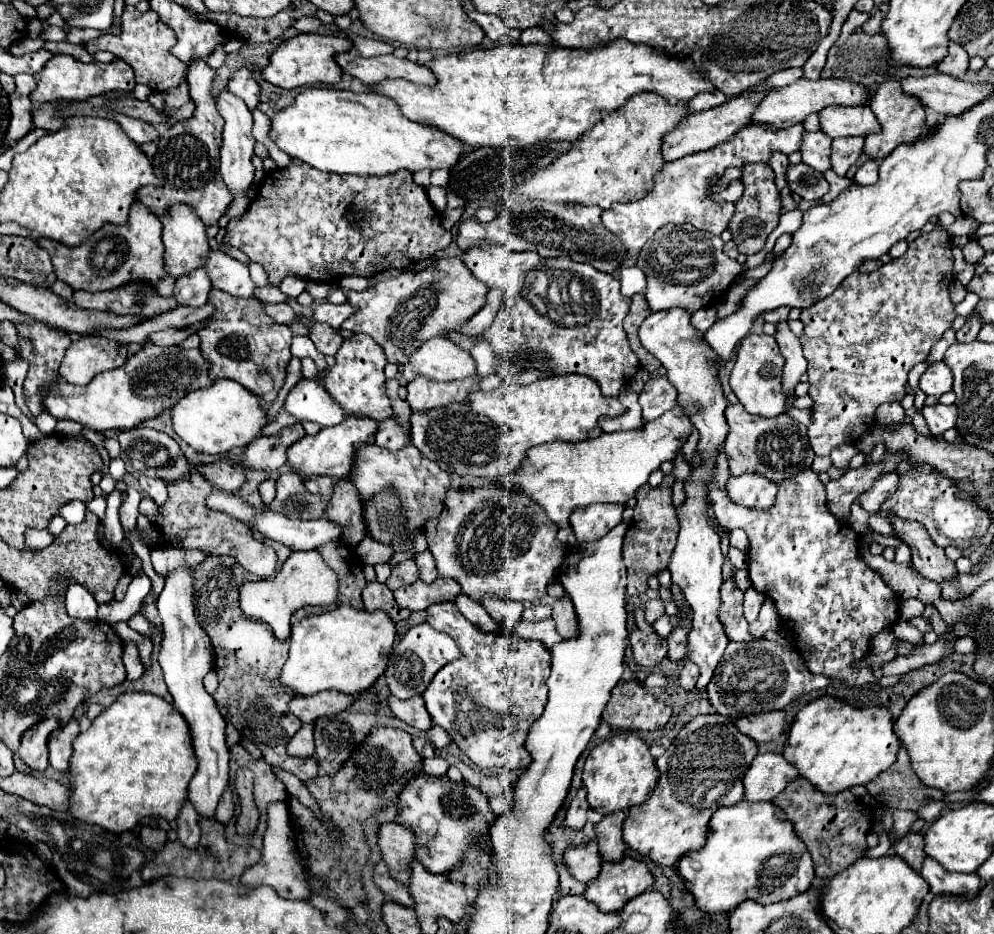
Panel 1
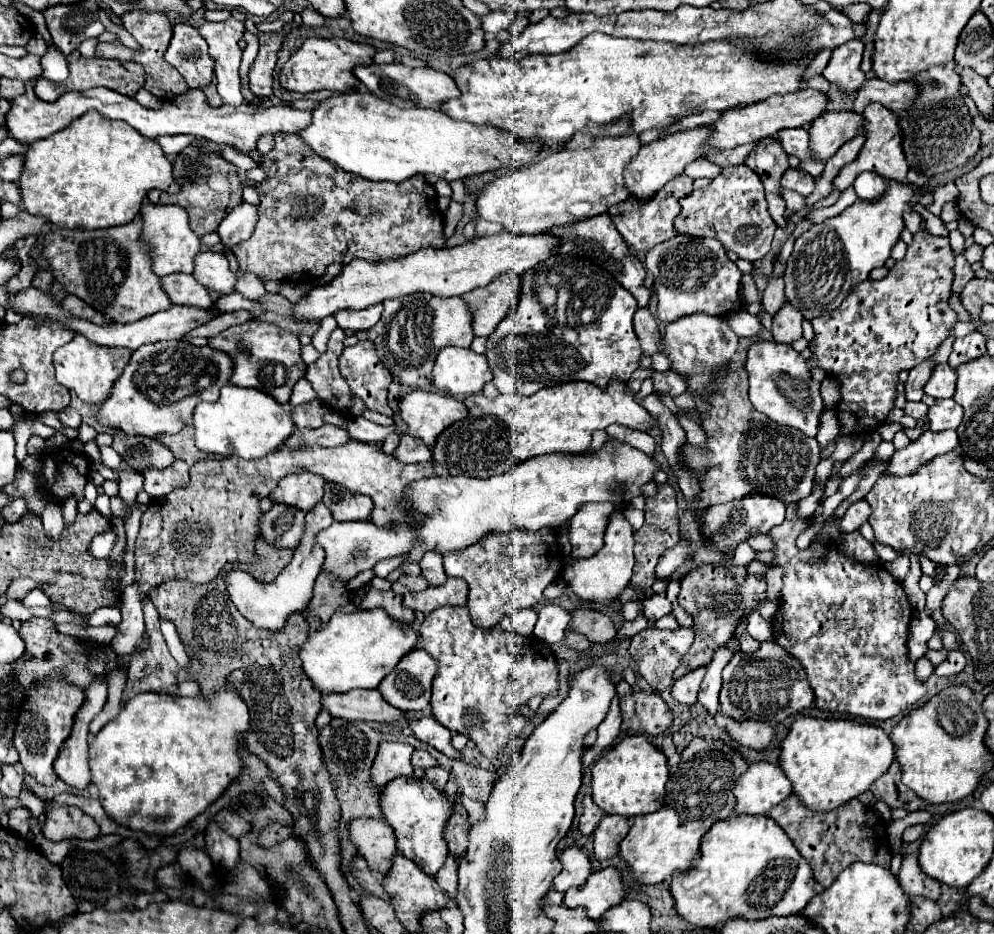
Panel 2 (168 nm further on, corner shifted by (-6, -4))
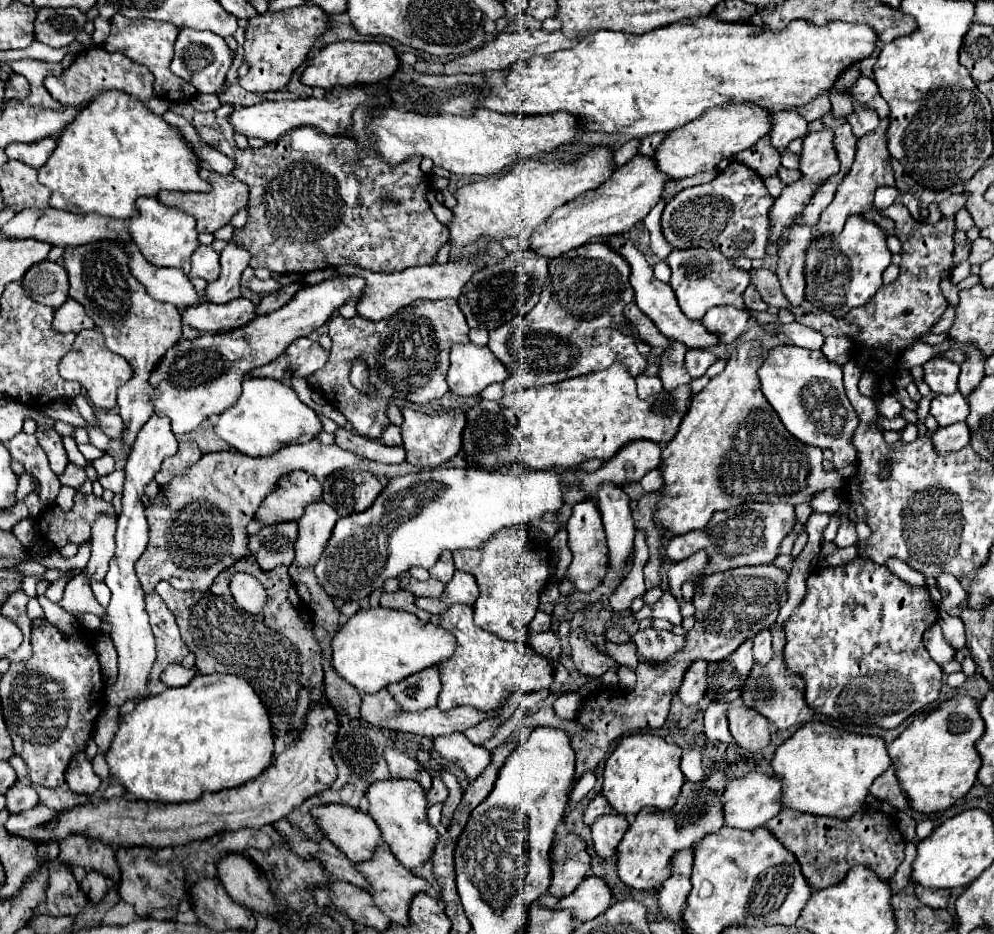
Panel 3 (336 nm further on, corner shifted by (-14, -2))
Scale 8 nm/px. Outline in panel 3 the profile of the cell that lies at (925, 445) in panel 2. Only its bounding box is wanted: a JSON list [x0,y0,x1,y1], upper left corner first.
[932,423,970,451]

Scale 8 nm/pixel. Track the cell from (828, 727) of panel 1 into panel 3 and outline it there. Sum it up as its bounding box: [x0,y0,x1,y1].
[772,723,890,819]

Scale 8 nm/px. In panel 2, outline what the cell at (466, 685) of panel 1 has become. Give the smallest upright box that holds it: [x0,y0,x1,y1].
[420,607,560,759]

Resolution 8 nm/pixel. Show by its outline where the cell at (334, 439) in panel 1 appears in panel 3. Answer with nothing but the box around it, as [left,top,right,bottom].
[256,471,322,525]

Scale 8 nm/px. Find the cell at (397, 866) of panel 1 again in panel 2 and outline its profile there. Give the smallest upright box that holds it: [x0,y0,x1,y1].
[350,819,398,875]

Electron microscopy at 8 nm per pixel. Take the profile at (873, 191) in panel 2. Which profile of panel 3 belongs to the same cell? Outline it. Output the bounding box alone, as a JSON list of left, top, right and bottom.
[874,187,898,213]

